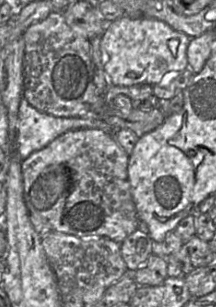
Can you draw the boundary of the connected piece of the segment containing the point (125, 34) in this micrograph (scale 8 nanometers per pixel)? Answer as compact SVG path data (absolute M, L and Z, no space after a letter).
M124 16L107 22L101 35L103 68L112 85L155 85L170 81L188 65L187 48L191 38L174 30L164 21L154 18L131 18Z

